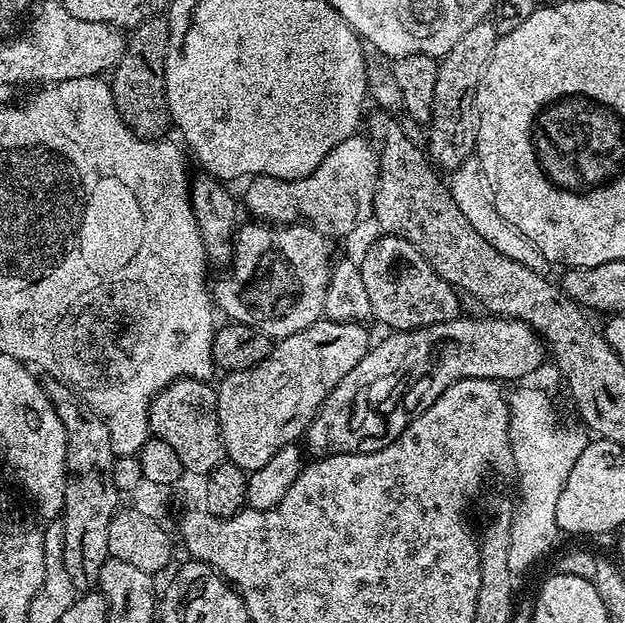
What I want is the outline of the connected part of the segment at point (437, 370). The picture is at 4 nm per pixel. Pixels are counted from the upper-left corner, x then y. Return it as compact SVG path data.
M493 314L485 317L487 320L465 320L459 318L457 320L445 320L439 324L433 324L427 328L417 328L411 332L395 332L391 331L390 336L386 336L382 341L375 343L365 354L364 358L360 358L360 362L356 362L356 366L352 366L352 370L348 370L348 374L344 374L342 381L334 387L332 394L328 394L328 398L322 404L321 410L316 414L316 418L311 422L309 428L306 429L304 444L314 451L315 457L323 456L339 456L340 454L356 454L357 452L375 452L376 450L384 450L384 446L388 446L392 442L396 442L396 438L400 438L403 430L409 426L416 417L424 410L428 410L428 406L432 406L436 402L436 398L440 398L444 394L444 390L448 390L448 386L452 386L456 382L460 382L464 378L484 378L485 380L496 380L499 382L507 382L506 380L518 380L514 382L522 382L525 376L530 376L542 364L542 359L547 359L548 352L544 347L544 341L538 333L532 331L523 320L508 320Z

